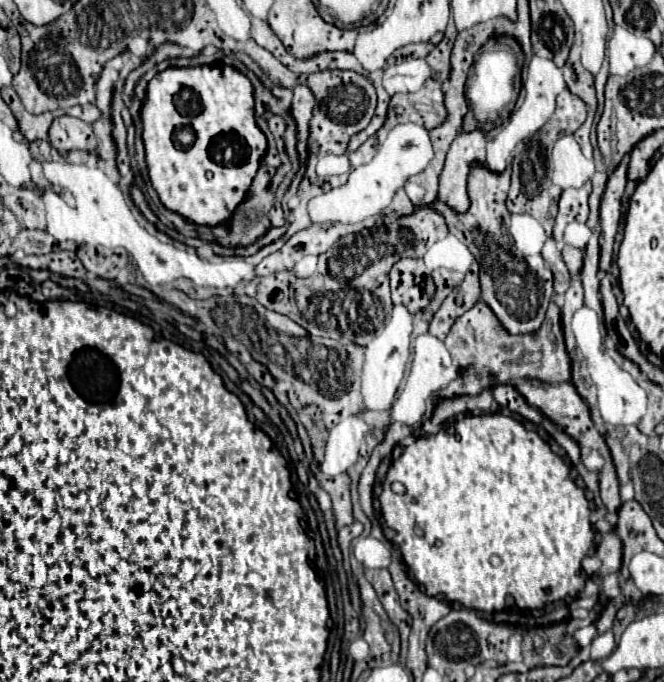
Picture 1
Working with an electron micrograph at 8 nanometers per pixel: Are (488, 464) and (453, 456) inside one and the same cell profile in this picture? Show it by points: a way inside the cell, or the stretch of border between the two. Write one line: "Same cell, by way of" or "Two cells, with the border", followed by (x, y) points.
Same cell, by way of (471, 459)

